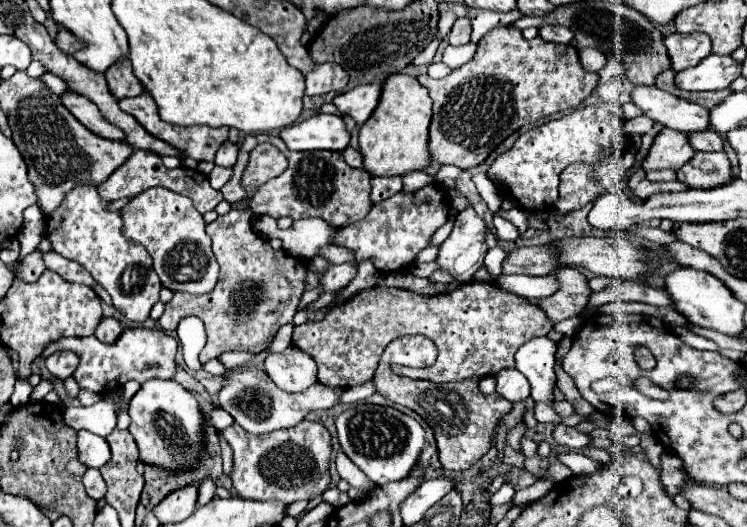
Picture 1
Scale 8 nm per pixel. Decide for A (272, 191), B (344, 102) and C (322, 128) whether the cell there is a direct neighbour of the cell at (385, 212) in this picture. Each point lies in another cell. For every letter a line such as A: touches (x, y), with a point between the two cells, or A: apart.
A: touches (356, 221)
B: apart
C: apart

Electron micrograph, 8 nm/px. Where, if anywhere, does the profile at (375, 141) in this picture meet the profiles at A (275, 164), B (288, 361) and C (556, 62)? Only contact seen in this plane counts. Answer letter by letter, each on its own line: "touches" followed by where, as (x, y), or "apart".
A: apart
B: apart
C: touches (431, 116)

